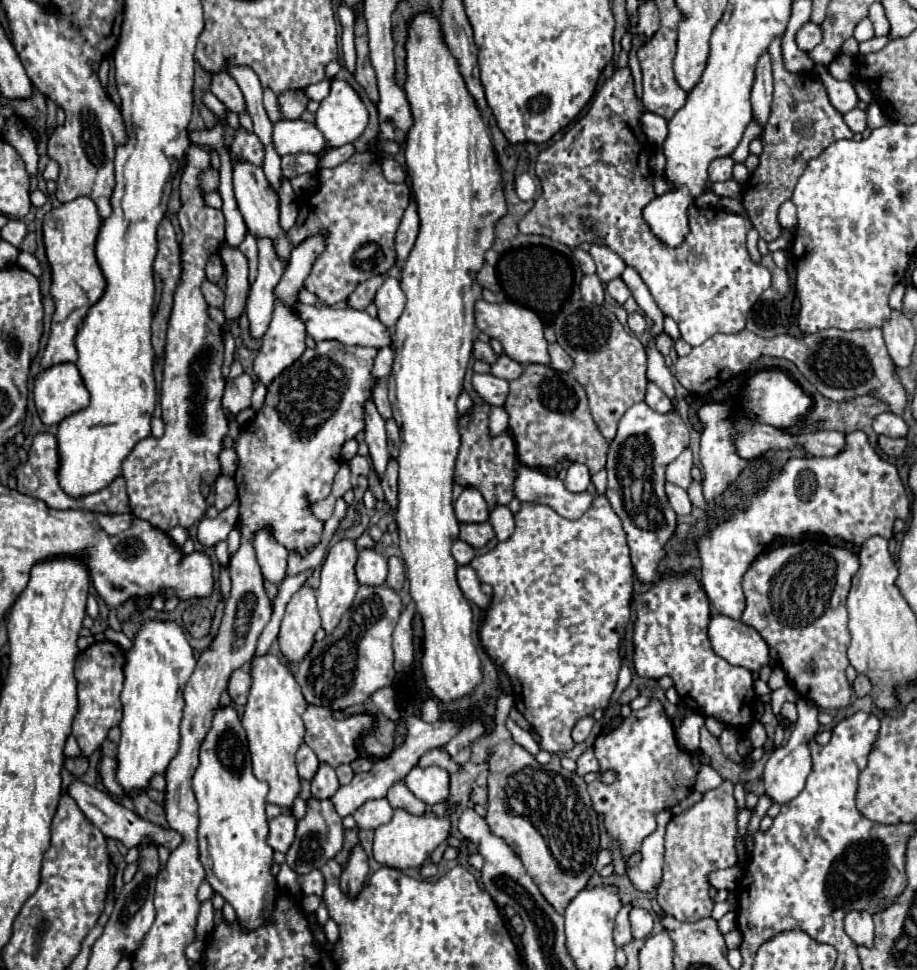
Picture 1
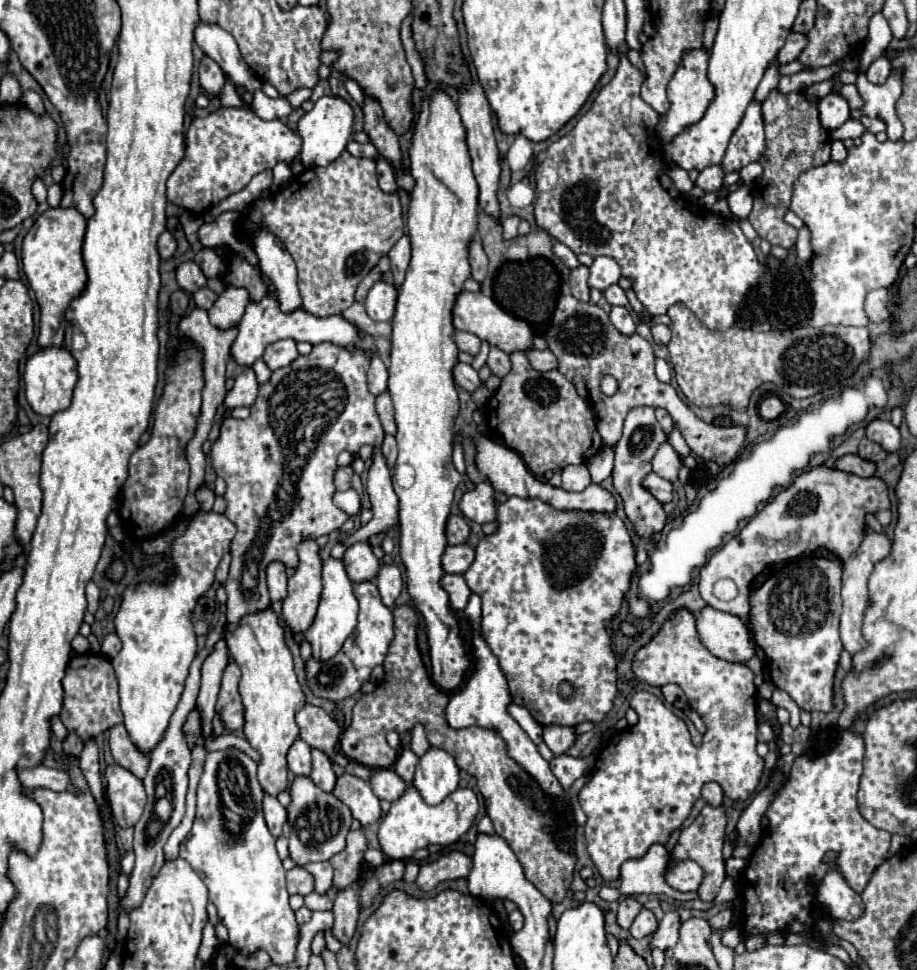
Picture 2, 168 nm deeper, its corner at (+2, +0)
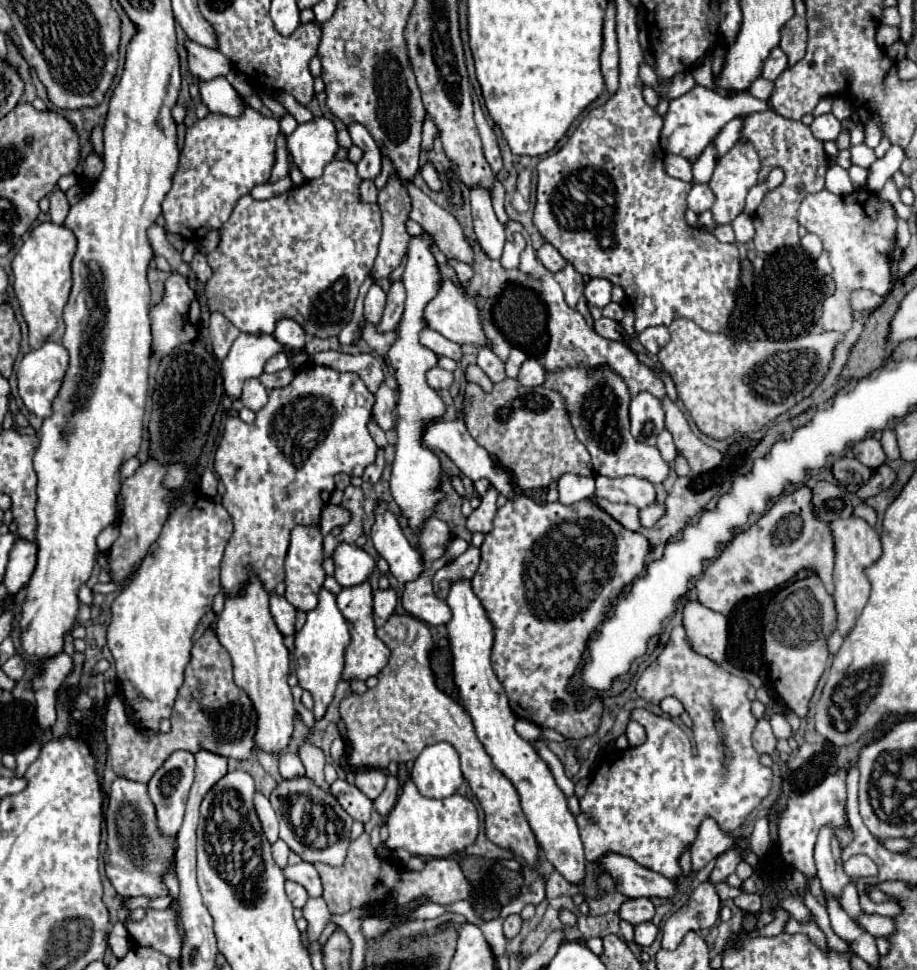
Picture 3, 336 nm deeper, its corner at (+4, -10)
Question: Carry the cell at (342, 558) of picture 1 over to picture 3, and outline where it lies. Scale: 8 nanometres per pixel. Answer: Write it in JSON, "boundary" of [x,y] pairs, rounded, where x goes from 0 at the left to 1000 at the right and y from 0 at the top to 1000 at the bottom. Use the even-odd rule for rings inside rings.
{"boundary":[[[351,605],[347,611],[347,626],[336,632],[332,646],[323,653],[323,669],[321,669],[321,688],[323,688],[325,706],[340,714],[342,719],[340,733],[345,741],[353,737],[356,729],[362,723],[364,710],[375,690],[375,673],[379,663],[382,663],[382,648],[373,630],[366,624],[366,613]]]}

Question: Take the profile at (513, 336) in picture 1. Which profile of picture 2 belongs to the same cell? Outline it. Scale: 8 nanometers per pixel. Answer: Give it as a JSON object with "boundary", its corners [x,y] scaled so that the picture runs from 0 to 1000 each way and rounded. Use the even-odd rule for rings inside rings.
{"boundary":[[[502,300],[497,304],[497,310],[495,310],[495,316],[493,316],[493,335],[499,339],[499,341],[510,341],[510,343],[517,343],[519,347],[523,347],[526,352],[532,352],[534,356],[547,360],[550,364],[561,364],[563,360],[571,362],[578,358],[580,354],[580,341],[576,337],[574,331],[569,329],[563,329],[563,327],[556,327],[556,323],[547,321],[547,316],[543,316],[534,306],[530,306],[528,302],[519,300],[519,302],[513,302],[513,300]]]}

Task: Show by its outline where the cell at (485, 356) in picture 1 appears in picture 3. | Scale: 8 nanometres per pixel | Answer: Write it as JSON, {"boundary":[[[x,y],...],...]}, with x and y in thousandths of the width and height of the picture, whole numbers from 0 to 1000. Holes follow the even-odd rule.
{"boundary":[[[462,339],[458,345],[458,354],[467,360],[471,360],[475,366],[484,366],[491,368],[495,372],[504,370],[504,358],[491,349],[486,349],[484,345],[471,341],[471,339]]]}

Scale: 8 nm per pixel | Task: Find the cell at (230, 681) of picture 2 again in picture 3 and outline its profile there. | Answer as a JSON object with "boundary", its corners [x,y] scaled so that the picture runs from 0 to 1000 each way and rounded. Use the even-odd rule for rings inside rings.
{"boundary":[[[227,648],[209,667],[209,679],[201,692],[201,706],[194,712],[190,733],[185,737],[188,754],[172,756],[157,762],[148,749],[140,743],[135,735],[135,725],[131,719],[122,719],[116,735],[116,766],[120,774],[122,793],[129,801],[142,805],[161,807],[170,793],[194,772],[214,776],[216,772],[227,772],[242,780],[270,782],[277,772],[279,756],[279,735],[270,716],[257,708],[253,700],[253,681],[249,671],[240,665],[236,655]]]}

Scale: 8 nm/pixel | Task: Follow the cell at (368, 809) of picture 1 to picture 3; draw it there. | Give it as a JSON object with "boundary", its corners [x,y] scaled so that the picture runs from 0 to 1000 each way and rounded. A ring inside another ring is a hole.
{"boundary":[[[366,803],[360,809],[360,815],[362,815],[362,820],[369,824],[369,828],[375,832],[375,836],[386,846],[393,846],[393,848],[401,848],[403,846],[406,836],[408,836],[406,826],[388,809],[379,809],[377,805]]]}

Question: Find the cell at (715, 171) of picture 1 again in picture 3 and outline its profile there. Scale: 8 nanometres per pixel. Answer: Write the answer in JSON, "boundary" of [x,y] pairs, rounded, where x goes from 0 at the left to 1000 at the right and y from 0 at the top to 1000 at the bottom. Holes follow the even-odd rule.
{"boundary":[[[757,189],[755,191],[755,197],[750,199],[750,213],[757,218],[757,220],[768,220],[776,213],[779,209],[779,201],[776,201],[776,195],[772,189]]]}

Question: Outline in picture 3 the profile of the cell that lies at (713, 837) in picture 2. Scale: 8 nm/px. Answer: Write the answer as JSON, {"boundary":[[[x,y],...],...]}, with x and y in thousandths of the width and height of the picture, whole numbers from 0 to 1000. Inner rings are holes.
{"boundary":[[[772,908],[763,910],[750,929],[724,952],[722,978],[735,980],[750,960],[774,958],[785,943],[785,925]]]}

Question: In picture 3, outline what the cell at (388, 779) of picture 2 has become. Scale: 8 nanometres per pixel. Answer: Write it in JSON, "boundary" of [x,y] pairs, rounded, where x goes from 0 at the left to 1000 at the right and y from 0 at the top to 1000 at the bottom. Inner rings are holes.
{"boundary":[[[412,793],[388,795],[388,811],[406,826],[410,824],[410,820],[414,820],[414,815],[419,815],[419,807],[421,807],[421,797]]]}

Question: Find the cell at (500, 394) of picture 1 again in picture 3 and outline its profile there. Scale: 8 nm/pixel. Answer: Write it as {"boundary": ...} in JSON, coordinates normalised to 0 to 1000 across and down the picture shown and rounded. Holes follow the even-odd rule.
{"boundary":[[[473,378],[467,382],[467,397],[473,401],[489,401],[495,395],[495,385],[482,380],[482,378]]]}

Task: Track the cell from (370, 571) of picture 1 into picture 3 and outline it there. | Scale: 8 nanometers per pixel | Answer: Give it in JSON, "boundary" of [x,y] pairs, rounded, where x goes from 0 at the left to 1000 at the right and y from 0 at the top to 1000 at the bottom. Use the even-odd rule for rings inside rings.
{"boundary":[[[371,560],[364,568],[364,595],[373,605],[386,605],[401,599],[403,591],[410,585],[410,578],[393,564]]]}

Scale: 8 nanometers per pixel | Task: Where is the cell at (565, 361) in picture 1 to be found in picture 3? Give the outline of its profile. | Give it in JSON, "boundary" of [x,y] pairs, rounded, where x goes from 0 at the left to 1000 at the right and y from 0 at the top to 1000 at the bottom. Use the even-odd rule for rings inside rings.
{"boundary":[[[576,370],[569,374],[567,378],[567,385],[565,385],[565,393],[574,399],[585,399],[585,397],[591,397],[595,391],[595,382],[593,378],[585,372],[585,370]]]}

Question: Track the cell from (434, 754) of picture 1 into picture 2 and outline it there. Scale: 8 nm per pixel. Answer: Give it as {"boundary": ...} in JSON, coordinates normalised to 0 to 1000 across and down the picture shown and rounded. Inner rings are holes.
{"boundary":[[[441,772],[434,785],[430,787],[430,795],[436,799],[441,807],[449,807],[449,797],[454,793],[454,787],[456,787],[456,778],[451,778],[447,772]]]}

